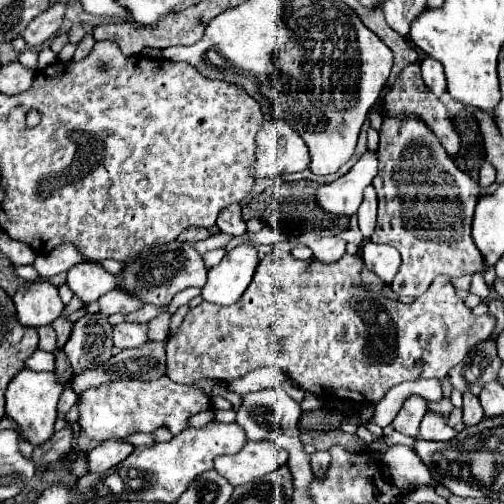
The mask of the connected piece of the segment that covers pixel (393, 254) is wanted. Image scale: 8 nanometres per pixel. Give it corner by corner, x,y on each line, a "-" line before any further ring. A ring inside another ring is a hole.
375,242
363,244
361,258
363,258
365,266
371,272
375,272
385,284
389,284
393,280
393,276
399,270
399,264
401,264
401,256
397,254
397,250
393,246
375,244

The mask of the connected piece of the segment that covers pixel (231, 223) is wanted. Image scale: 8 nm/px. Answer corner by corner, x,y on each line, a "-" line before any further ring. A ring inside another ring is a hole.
231,204
225,210
221,210
221,214
217,218
217,226
225,234
241,236
245,232
245,222
241,218
241,206
239,204

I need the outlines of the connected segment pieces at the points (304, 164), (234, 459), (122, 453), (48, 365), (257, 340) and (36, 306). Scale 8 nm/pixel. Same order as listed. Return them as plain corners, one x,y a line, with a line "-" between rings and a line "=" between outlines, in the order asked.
269,120
257,134
257,178
303,172
309,168
309,162
309,146
289,122
=
247,442
237,454
217,456
215,470
229,480
229,484
239,486
271,474
281,464
287,462
287,450
269,442
=
107,440
87,452
87,472
85,474
103,474
117,466
133,452
131,444
123,444
117,440
=
37,348
37,350
35,350
35,352
29,356
29,360
27,360
25,368
31,368
31,370
39,370
39,372
47,372
47,370
53,370
53,368
55,368
55,362
53,362
53,354
51,354
51,352
45,352
45,350
41,350
41,348
=
275,250
273,254
265,256
257,270
255,270
255,276
253,276
253,282
249,284
249,288
243,292
243,296
233,304
233,306
217,306
217,304
211,304
211,302
201,302
197,308
191,308
189,314
185,316
179,332
175,338
169,338
167,340
167,376
173,380
173,382
179,382
179,384
193,384
195,380
201,380
201,378
213,378
213,380
223,380
223,382
233,382
235,378
239,376
245,376
249,374
251,370
255,368
263,368
263,366
277,366
277,368
283,368
289,372
289,378
299,384
305,392
309,394
315,394
319,398
325,398
325,396
335,396
335,398
347,398
347,400
353,400
353,402
379,402
389,388
401,384
401,382
411,382
411,380
421,380
421,378
437,378
437,380
443,380
447,376
447,372
457,366
465,354
471,350
471,346
475,346
477,342
485,340
491,336
493,328
495,328
495,316
493,314
483,314
483,316
475,316
471,312
471,308
465,306
465,302
455,294
455,288
451,282
445,282
443,278
437,278
431,282
431,286
427,288
427,292
423,296
419,296
417,300
413,300
411,304
401,304
399,300
391,300
391,298
385,298
381,296
379,292
365,292
361,290
361,278
359,278
359,272
361,272
361,258
359,256
349,256
345,254
343,258
339,258
337,262
333,264
321,264
317,262
315,258
311,262
301,262
301,260
295,260
293,254
289,252
283,252
283,250
=
49,280
21,284
13,296
13,304
17,308
19,322
33,328
51,324
63,312
59,290

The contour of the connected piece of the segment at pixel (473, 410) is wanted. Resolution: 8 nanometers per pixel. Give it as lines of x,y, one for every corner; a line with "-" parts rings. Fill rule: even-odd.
463,394
463,422
467,426
473,426
485,418
485,412
479,404
479,398
473,394

